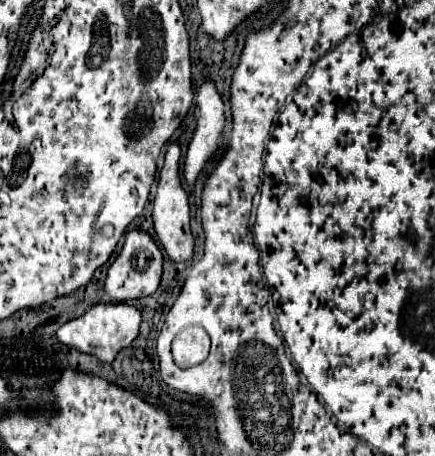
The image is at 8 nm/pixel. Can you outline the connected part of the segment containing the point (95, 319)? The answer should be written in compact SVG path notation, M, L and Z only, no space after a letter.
M99 303L93 309L89 309L85 315L61 325L57 331L57 339L67 347L95 355L103 363L111 363L115 359L115 355L137 337L139 325L141 325L141 313L133 305L129 305L129 303Z

